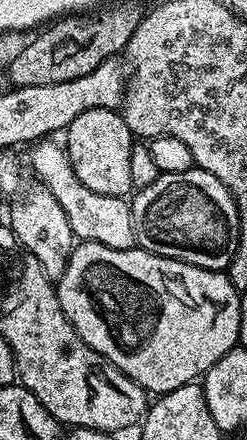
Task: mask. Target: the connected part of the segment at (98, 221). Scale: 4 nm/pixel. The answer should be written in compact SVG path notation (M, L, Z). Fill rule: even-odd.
M45 138L31 145L32 168L41 185L58 198L62 210L66 210L66 222L70 222L70 230L77 241L98 242L102 246L110 246L114 250L126 250L137 247L132 221L132 206L125 197L110 194L94 194L94 190L82 186L78 182L78 174L74 174L74 166L70 166L68 149L63 143L55 144L55 139Z

